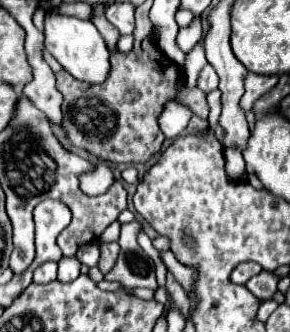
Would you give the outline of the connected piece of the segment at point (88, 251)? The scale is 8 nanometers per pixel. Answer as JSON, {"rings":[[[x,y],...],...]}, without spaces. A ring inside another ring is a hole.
{"rings":[[[91,241],[91,243],[81,245],[77,251],[77,259],[81,263],[85,263],[87,267],[95,267],[99,263],[99,243]]]}

